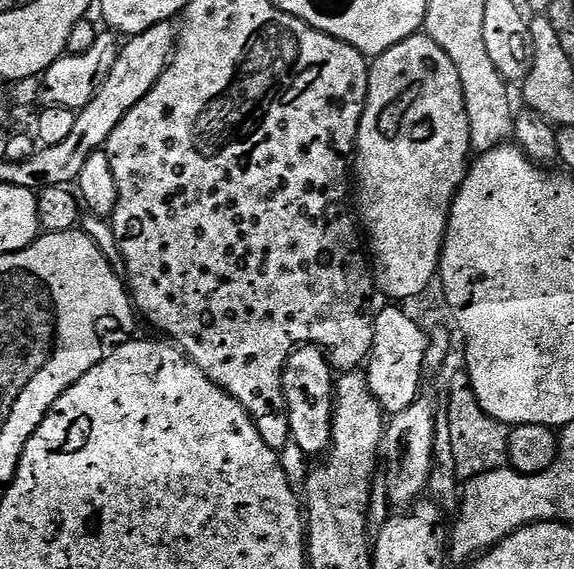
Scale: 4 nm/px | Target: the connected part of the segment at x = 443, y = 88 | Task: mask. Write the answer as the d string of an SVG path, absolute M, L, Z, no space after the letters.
M415 34L404 42L392 46L384 54L373 57L370 64L370 81L368 82L368 94L364 114L360 118L358 127L358 143L352 157L353 175L358 175L352 184L352 200L356 205L356 216L360 221L361 231L368 241L368 252L372 257L372 275L379 293L383 292L390 302L409 302L421 292L425 292L429 284L435 283L442 263L442 247L446 241L446 231L450 221L450 209L454 206L454 199L458 196L460 186L466 177L466 169L472 163L472 149L470 147L470 127L468 126L468 114L464 106L464 90L460 86L460 74L456 74L456 66L452 66L452 58L432 42L432 38L425 34Z

